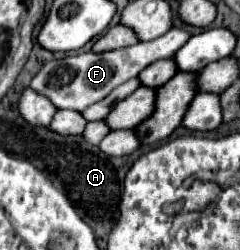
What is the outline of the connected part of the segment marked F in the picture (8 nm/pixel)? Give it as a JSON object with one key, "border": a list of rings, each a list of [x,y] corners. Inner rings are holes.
{"border":[[[172,27],[166,35],[152,39],[152,41],[140,41],[132,47],[116,49],[116,51],[106,51],[106,53],[78,53],[78,55],[68,55],[56,61],[46,63],[38,75],[32,79],[30,87],[36,89],[38,93],[46,95],[58,109],[74,109],[74,111],[84,111],[88,105],[102,101],[112,89],[116,89],[120,83],[126,83],[132,77],[138,77],[142,69],[152,65],[154,61],[160,59],[170,59],[176,55],[176,51],[190,39],[190,33]]]}

